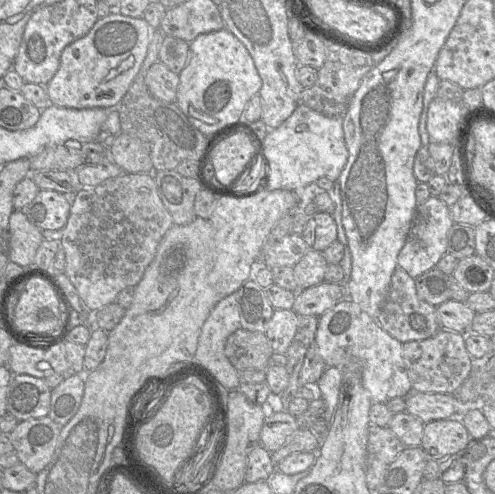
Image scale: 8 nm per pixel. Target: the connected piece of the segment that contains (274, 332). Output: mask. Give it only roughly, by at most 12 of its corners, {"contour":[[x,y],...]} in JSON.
{"contour":[[275,309],[265,332],[274,353],[286,354],[297,331],[293,309]]}

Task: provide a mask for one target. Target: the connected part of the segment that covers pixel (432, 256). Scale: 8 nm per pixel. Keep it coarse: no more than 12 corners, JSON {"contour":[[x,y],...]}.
{"contour":[[438,196],[419,204],[397,266],[414,279],[447,253],[453,224]]}

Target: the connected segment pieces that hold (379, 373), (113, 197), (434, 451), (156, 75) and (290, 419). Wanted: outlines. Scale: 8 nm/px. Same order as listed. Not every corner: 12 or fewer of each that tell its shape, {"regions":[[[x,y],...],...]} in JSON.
{"regions":[[[345,297],[319,317],[328,425],[343,372],[372,402],[412,391],[402,343]],[[154,173],[79,187],[60,240],[96,312],[140,282],[174,222]],[[459,417],[425,423],[420,447],[431,457],[461,454],[470,435]],[[160,60],[145,75],[150,94],[176,102],[179,75]],[[289,412],[268,413],[260,445],[275,452],[298,428]]]}

